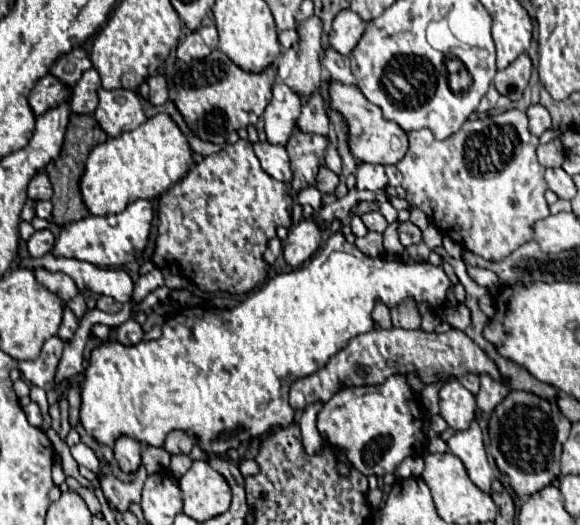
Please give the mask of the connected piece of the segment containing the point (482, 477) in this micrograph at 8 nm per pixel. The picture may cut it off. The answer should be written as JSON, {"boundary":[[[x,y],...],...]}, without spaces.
{"boundary":[[[474,420],[468,430],[456,432],[448,440],[448,448],[452,454],[456,454],[464,462],[472,482],[480,490],[490,492],[494,472],[492,472],[488,458],[486,458],[486,450],[484,450],[484,442],[482,442],[482,430],[480,430],[478,422]]]}

